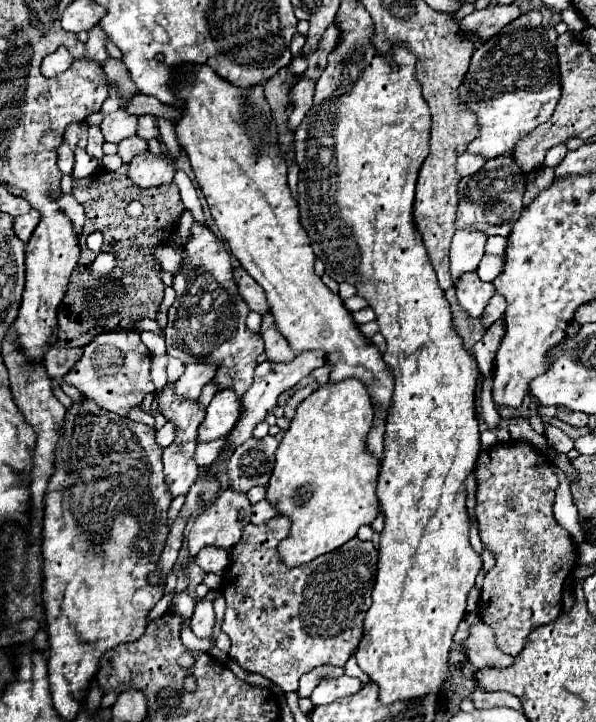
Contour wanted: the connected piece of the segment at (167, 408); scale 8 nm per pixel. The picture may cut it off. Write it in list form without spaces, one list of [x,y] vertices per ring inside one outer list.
[[[168,382],[166,388],[158,394],[158,410],[160,414],[176,426],[176,438],[174,442],[164,448],[164,474],[166,474],[166,484],[170,486],[172,496],[186,494],[194,480],[198,478],[198,464],[194,460],[194,450],[198,444],[198,428],[206,416],[206,408],[198,404],[198,400],[184,400],[176,396],[174,392],[174,382]]]

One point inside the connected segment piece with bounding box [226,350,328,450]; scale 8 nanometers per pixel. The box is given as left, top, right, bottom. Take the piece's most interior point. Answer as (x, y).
(271, 379)

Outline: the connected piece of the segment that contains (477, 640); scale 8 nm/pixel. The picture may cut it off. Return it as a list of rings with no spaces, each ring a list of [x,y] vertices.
[[[478,616],[474,624],[470,626],[470,634],[464,640],[464,654],[472,662],[472,666],[510,666],[512,656],[506,656],[504,652],[498,652],[494,644],[494,634],[486,632],[486,624]]]

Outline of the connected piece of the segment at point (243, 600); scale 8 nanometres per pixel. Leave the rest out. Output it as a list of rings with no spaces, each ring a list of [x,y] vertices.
[[[276,516],[266,524],[248,524],[244,528],[238,548],[230,550],[230,568],[222,576],[222,592],[226,596],[226,614],[222,620],[222,632],[232,640],[230,658],[234,658],[240,668],[256,672],[284,692],[296,692],[302,674],[314,670],[316,666],[332,664],[344,666],[354,654],[364,632],[364,616],[372,604],[372,588],[376,580],[376,560],[378,552],[372,542],[362,542],[352,538],[342,548],[328,552],[312,562],[300,566],[286,566],[278,556],[280,534],[290,532],[290,520],[286,516]]]

